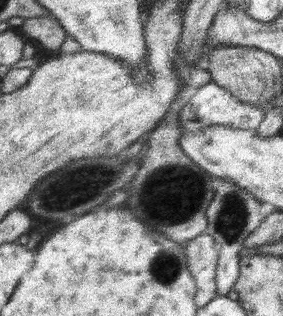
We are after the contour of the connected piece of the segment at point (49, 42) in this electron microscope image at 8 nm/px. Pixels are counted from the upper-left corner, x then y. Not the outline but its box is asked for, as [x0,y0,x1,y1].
[19,16,68,50]

